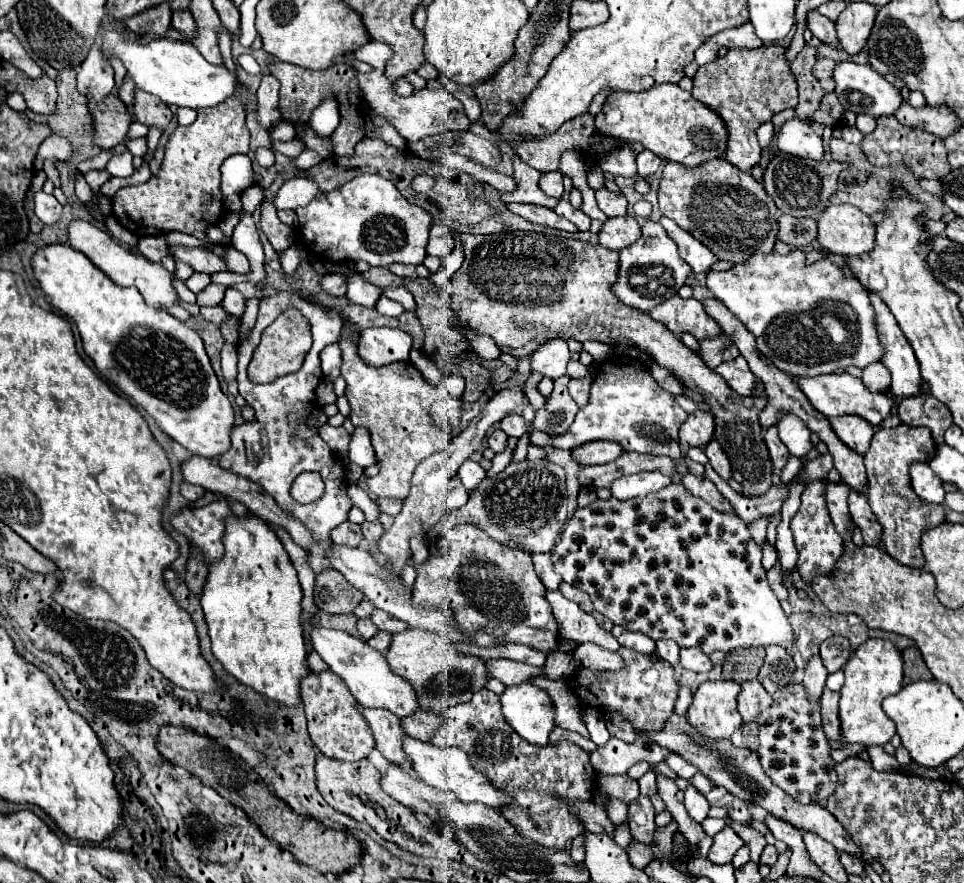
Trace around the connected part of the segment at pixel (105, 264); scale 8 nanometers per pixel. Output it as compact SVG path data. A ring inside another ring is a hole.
M82 220L70 222L70 226L68 226L68 246L84 252L92 260L92 264L98 266L118 286L138 288L138 292L142 294L142 298L148 306L152 306L152 308L170 308L170 306L178 304L180 298L178 298L176 288L172 286L172 274L160 262L152 262L152 260L144 258L142 254L138 254L134 250L122 248L116 240L112 240L108 236L108 232L96 228L88 222L82 222Z

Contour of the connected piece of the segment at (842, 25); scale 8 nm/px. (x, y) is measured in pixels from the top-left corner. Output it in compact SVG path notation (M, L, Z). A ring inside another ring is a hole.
M850 2L846 10L838 16L836 20L838 40L850 56L858 54L866 46L866 40L874 26L874 18L876 6L868 2Z

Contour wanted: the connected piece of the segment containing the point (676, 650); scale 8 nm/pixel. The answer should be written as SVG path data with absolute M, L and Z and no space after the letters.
M658 640L656 642L656 654L662 660L668 660L672 666L678 664L678 654L680 654L680 646L674 640Z

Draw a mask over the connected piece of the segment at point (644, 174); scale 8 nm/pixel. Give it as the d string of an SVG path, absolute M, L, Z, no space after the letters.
M642 150L638 154L638 176L640 178L648 178L656 174L658 166L660 166L660 158L656 154L650 154L648 150Z

